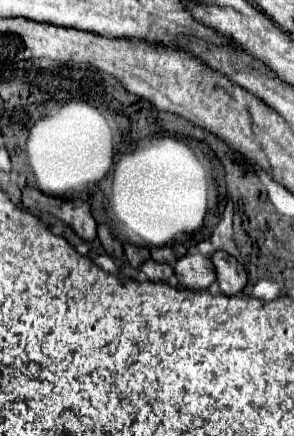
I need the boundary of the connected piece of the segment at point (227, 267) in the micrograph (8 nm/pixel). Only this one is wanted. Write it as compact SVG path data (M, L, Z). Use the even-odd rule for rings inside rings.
M217 251L211 257L211 261L217 271L217 281L219 281L221 293L229 295L229 297L239 295L247 283L247 273L245 273L243 265L225 251Z

